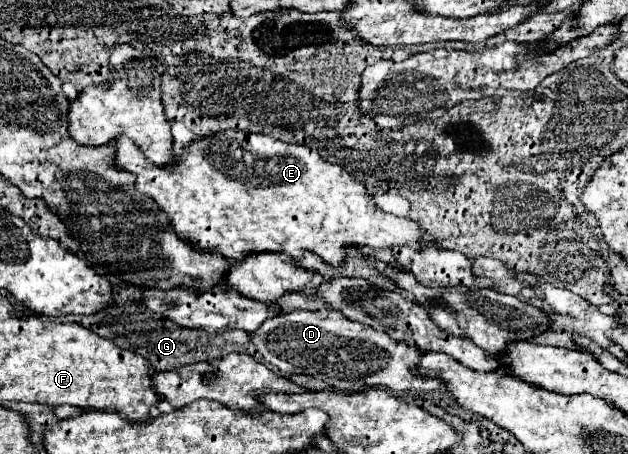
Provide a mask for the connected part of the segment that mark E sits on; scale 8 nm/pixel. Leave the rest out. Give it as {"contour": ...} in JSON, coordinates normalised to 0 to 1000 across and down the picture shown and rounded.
{"contour":[[[350,286],[306,308],[290,326],[287,344],[264,366],[245,366],[207,304],[185,304],[182,366],[201,379],[213,379],[213,414],[223,427],[236,427],[252,458],[271,480],[271,493],[283,524],[309,537],[322,555],[354,559],[369,573],[382,573],[398,555],[452,555],[465,568],[478,568],[494,551],[516,577],[541,586],[548,577],[548,546],[589,542],[615,546],[631,537],[650,537],[669,546],[669,502],[653,480],[634,480],[608,467],[589,436],[580,405],[564,396],[545,366],[516,352],[503,330],[481,317],[455,317],[420,295],[398,295],[379,286]]]}

